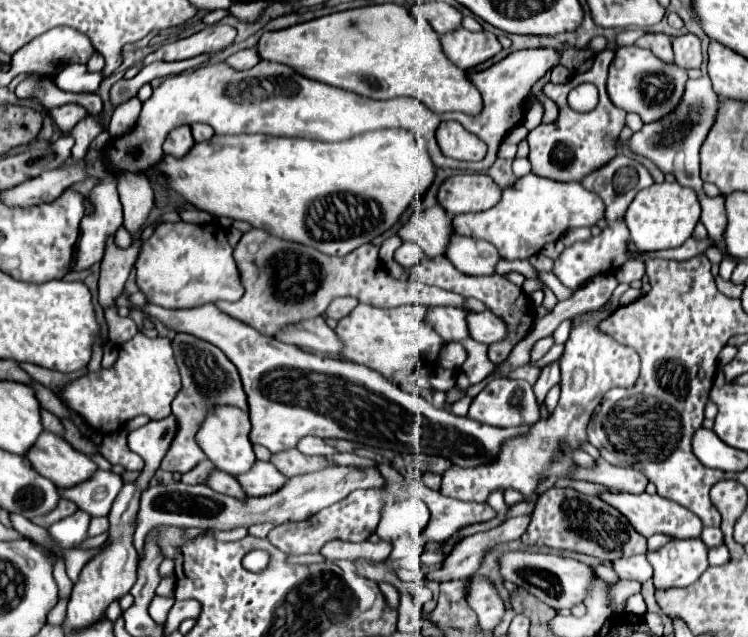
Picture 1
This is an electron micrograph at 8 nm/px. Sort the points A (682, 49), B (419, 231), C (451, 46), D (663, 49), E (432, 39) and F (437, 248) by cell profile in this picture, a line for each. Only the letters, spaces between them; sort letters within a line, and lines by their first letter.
A
B F
C
D
E

